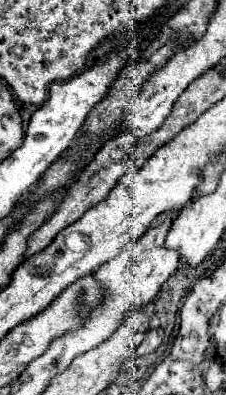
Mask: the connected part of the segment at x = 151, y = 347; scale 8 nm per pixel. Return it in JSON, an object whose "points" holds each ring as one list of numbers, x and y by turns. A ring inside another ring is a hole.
{"points":[[153,328,153,330,149,330,147,336,145,336,145,340,137,346,135,354,137,354,137,356,145,356,145,354,155,352,155,350,159,348,161,340,163,340,163,328]]}

